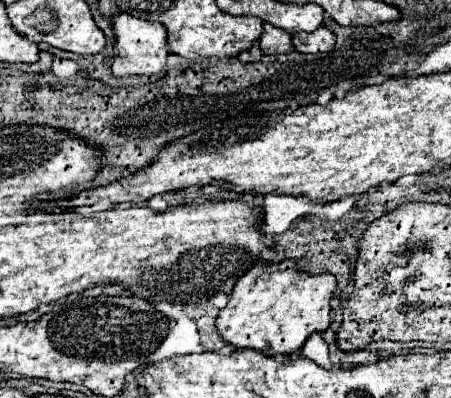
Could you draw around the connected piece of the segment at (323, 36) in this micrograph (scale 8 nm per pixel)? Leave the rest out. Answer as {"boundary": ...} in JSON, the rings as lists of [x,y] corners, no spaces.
{"boundary":[[[320,26],[314,32],[298,32],[292,36],[292,46],[304,54],[320,54],[334,48],[336,36],[326,28]]]}

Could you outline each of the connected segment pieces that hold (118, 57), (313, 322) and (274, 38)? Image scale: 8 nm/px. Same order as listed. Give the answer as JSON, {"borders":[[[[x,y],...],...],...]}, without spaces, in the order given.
{"borders":[[[[118,12],[110,18],[112,30],[114,30],[114,62],[112,62],[112,74],[124,76],[124,74],[158,74],[166,66],[166,58],[170,54],[166,46],[166,28],[158,22],[150,20],[138,20],[126,12]]],[[[284,260],[280,264],[264,264],[264,266],[256,264],[248,274],[244,274],[236,282],[228,304],[220,310],[216,318],[216,330],[224,342],[228,342],[238,350],[252,348],[258,352],[268,350],[268,354],[272,356],[278,354],[290,356],[304,346],[308,336],[316,332],[324,332],[330,326],[330,298],[334,290],[336,290],[336,278],[332,274],[310,276],[306,272],[298,272],[294,264],[290,264],[290,260]]],[[[264,22],[264,34],[258,40],[260,50],[264,54],[280,54],[280,52],[288,52],[294,50],[290,46],[290,34],[286,30],[280,30],[268,22]]]]}

